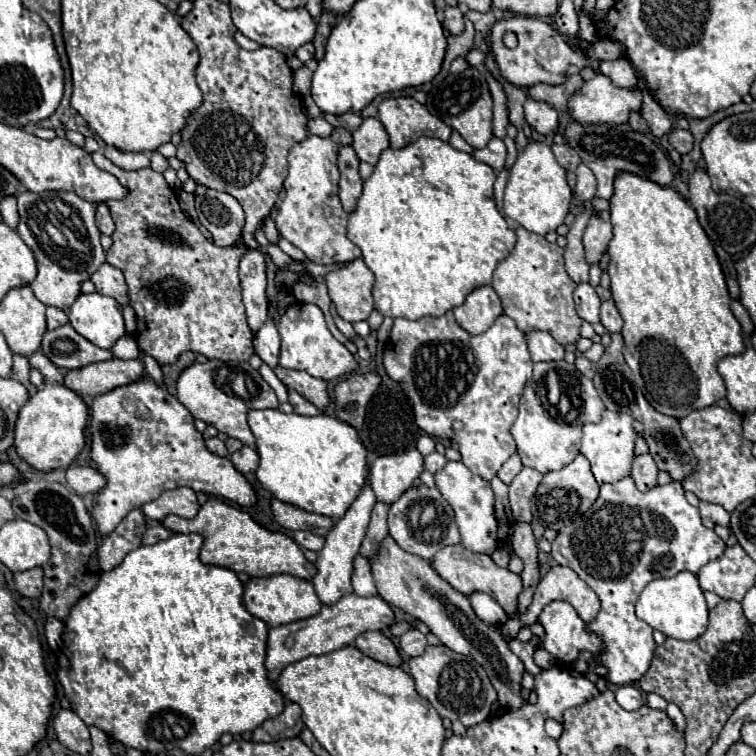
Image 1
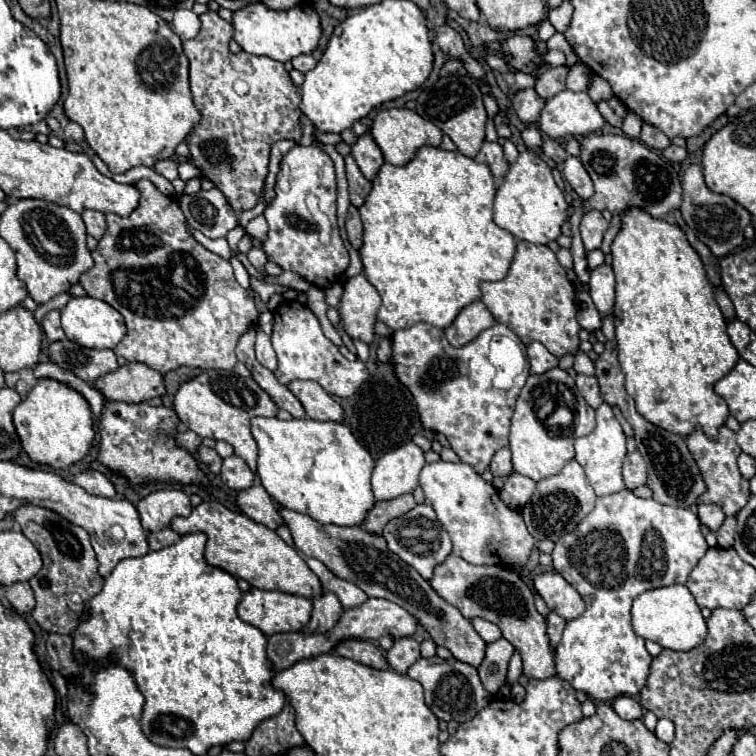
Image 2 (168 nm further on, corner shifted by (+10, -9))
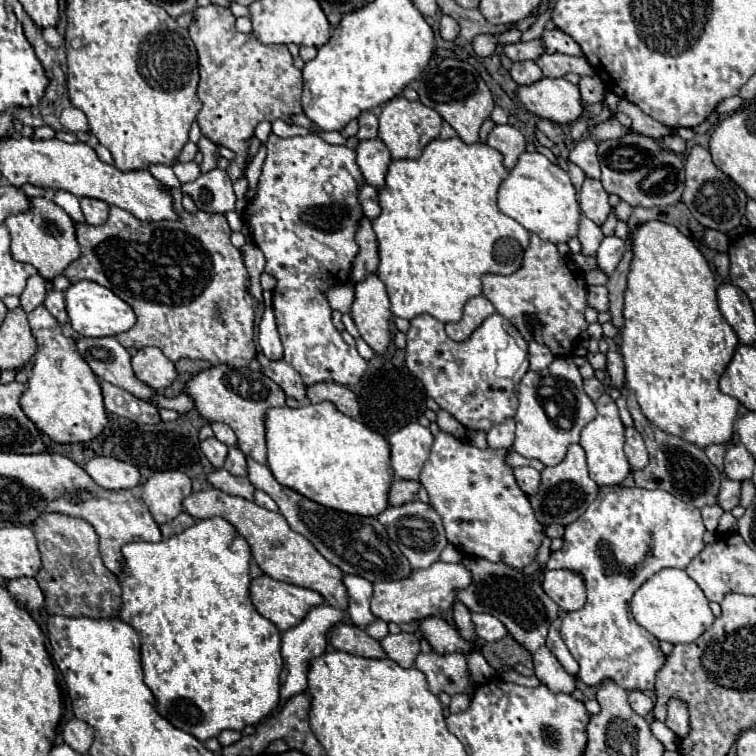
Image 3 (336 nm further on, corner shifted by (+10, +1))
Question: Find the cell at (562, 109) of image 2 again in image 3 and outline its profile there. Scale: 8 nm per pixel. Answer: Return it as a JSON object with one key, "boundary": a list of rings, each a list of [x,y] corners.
{"boundary":[[[542,77],[536,83],[520,85],[516,89],[516,97],[536,117],[550,119],[560,125],[576,121],[584,111],[578,85],[572,85],[566,79]]]}

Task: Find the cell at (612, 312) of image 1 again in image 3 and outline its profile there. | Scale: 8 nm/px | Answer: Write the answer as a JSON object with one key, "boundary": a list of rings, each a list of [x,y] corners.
{"boundary":[[[610,235],[610,237],[604,237],[604,241],[600,243],[600,249],[596,253],[598,257],[598,267],[602,271],[606,271],[608,275],[612,275],[612,271],[616,269],[616,265],[620,263],[622,255],[624,255],[624,241],[616,235]]]}

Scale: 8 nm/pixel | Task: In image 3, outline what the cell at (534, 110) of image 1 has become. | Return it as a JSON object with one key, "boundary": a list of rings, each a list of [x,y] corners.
{"boundary":[[[514,61],[510,75],[518,85],[530,85],[542,79],[542,71],[536,61]]]}

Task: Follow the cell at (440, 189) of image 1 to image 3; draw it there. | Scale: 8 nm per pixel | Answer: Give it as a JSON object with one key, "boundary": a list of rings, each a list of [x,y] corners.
{"boundary":[[[452,137],[452,139],[434,139],[426,145],[424,153],[418,159],[404,159],[404,161],[392,161],[388,175],[386,175],[386,187],[380,189],[380,207],[382,213],[378,219],[372,221],[374,225],[374,233],[378,237],[378,251],[380,251],[380,265],[378,265],[378,277],[382,279],[382,283],[388,289],[388,297],[392,303],[392,313],[396,317],[404,317],[404,319],[414,319],[416,315],[428,313],[432,317],[436,317],[442,323],[450,323],[450,321],[458,321],[462,317],[462,307],[466,305],[468,299],[476,297],[482,293],[482,275],[484,273],[496,273],[496,275],[512,275],[514,271],[520,269],[522,265],[522,257],[524,251],[528,249],[530,243],[530,233],[512,217],[504,215],[498,205],[496,205],[496,193],[500,183],[508,177],[508,169],[502,165],[502,153],[492,149],[490,145],[484,143],[472,143],[466,145],[460,137]]]}

